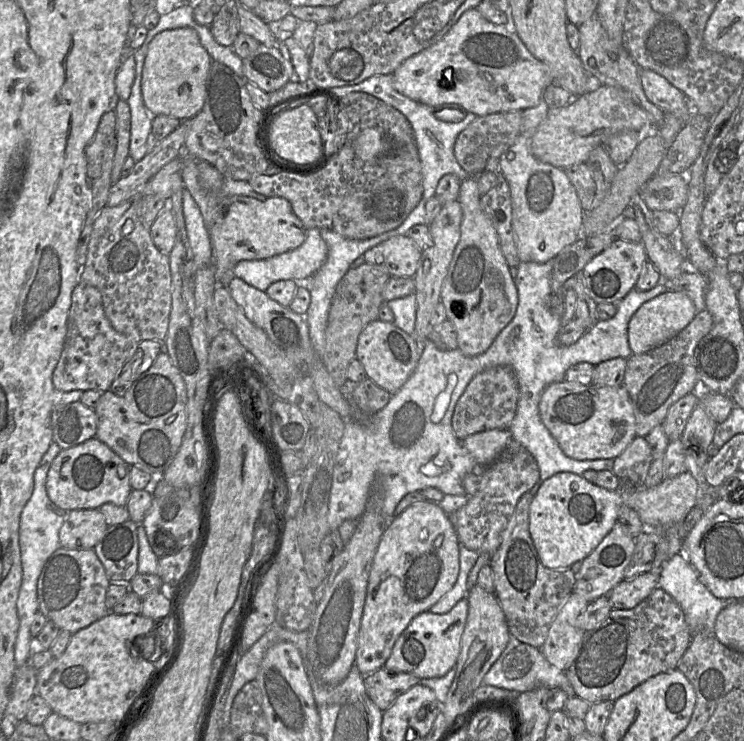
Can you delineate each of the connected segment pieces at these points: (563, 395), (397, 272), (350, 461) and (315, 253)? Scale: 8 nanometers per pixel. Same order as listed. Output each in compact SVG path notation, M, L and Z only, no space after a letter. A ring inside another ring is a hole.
M566 380L547 386L539 402L540 418L564 454L575 460L615 459L637 437L636 420L627 390Z
M403 235L391 237L377 246L368 249L363 257L367 264L384 265L391 277L413 278L416 274L421 254L422 250L417 247L414 241L407 235Z
M519 327L509 338L503 337L498 344L473 357L463 355L458 349L441 351L427 340L416 369L384 408L370 415L366 423L345 420L332 473L327 515L330 530L338 529L345 520L361 517L374 480L383 488L383 511L388 519L394 517L397 504L406 494L426 488L437 488L444 494L438 504L446 514L454 513L467 503L469 496L462 480L468 473L480 475L481 467L455 436L452 418L440 420L448 411L451 397L464 392L475 375L500 366L500 354L508 353L509 348L513 348L511 339L518 336Z
M310 228L307 229L305 241L300 247L267 259L242 260L236 264L233 272L237 278L265 292L276 281L312 277L325 263L327 255L328 247L321 237L320 229Z

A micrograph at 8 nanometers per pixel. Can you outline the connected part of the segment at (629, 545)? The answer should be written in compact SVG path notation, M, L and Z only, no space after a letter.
M617 521L600 544L583 561L579 572L575 574L574 593L585 598L589 603L610 591L624 580L624 570L630 563L635 549L634 539L625 527Z

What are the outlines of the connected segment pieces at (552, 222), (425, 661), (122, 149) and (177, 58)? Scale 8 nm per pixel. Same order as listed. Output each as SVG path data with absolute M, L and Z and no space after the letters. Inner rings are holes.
M542 99L535 107L521 111L521 130L514 144L508 151L514 154L512 160L503 153L499 158L499 171L505 177L511 192L512 203L512 231L518 257L521 262L545 263L566 246L575 242L581 236L585 211L580 205L576 190L563 169L541 162L531 152L531 139L538 126L546 119L549 107Z
M464 597L446 614L425 611L414 617L395 642L384 668L391 673L408 673L420 679L445 676L456 666L468 608L468 600Z
M119 100L114 112L116 114L116 148L111 170L112 184L121 178L122 166L129 155L131 113L127 100Z
M193 28L170 29L157 34L148 46L141 82L143 102L151 116L166 115L182 121L196 116L205 103L211 63Z

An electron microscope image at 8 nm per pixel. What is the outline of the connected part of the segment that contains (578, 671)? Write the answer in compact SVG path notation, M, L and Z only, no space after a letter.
M655 588L652 593L640 602L637 606L632 609L612 609L609 613L608 617L597 625L595 628L586 631L581 643L579 644L578 652L576 654L575 659L571 663L571 665L564 670L564 674L566 675L570 685L572 686L575 695L579 698L589 702L590 704L601 702L601 701L615 701L619 697L629 693L636 686L646 681L648 678L653 677L659 673L672 671L677 668L678 663L684 653L686 652L690 642L692 635L689 631L688 625L685 621L684 613L678 603L670 596L667 592L665 592L661 588Z

